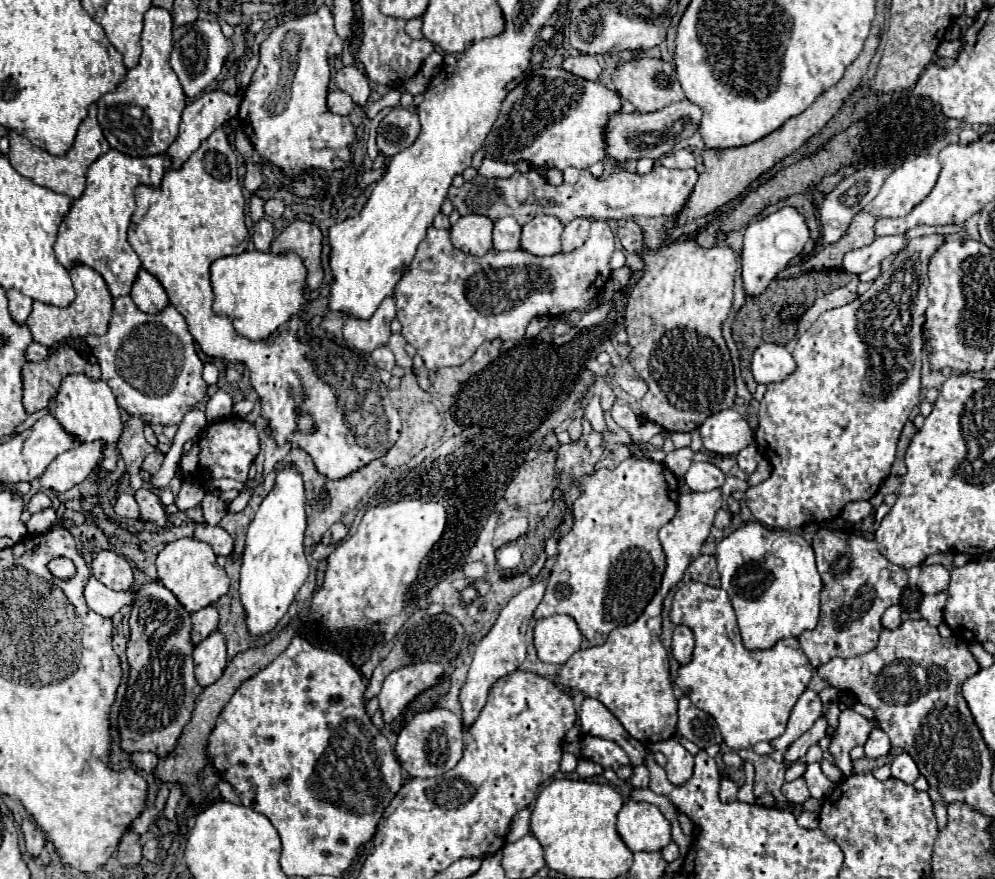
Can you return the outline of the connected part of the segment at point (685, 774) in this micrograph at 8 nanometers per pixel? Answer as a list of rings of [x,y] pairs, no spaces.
[[[674,738],[662,740],[662,742],[654,742],[654,744],[650,744],[650,748],[652,750],[660,750],[668,758],[666,774],[668,774],[668,780],[672,784],[684,784],[692,776],[694,756],[690,752],[686,752]]]

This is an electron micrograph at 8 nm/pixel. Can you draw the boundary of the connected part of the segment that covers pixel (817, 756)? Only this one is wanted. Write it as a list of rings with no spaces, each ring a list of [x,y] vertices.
[[[814,744],[814,746],[806,752],[806,756],[802,756],[800,760],[796,760],[794,764],[812,764],[812,762],[822,762],[822,760],[824,760],[822,748],[820,748],[818,744]]]

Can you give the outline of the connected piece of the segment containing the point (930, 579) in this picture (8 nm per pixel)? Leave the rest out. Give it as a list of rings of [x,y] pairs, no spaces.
[[[934,564],[934,566],[922,566],[920,572],[920,590],[924,594],[938,594],[942,590],[946,590],[950,584],[950,572],[948,568],[944,568],[942,564]]]

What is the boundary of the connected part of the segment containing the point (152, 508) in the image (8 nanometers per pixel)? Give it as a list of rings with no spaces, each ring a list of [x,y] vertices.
[[[138,490],[136,492],[136,502],[140,506],[140,518],[142,520],[148,520],[152,524],[156,524],[158,528],[166,528],[168,526],[168,518],[166,518],[166,512],[160,504],[160,500],[148,492],[148,490]]]

